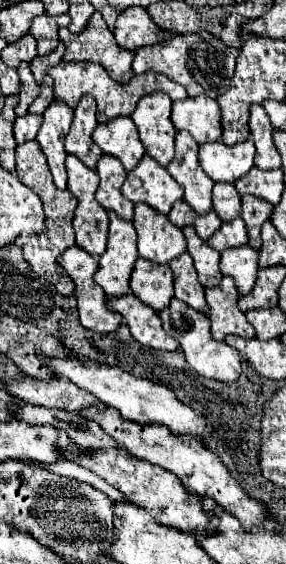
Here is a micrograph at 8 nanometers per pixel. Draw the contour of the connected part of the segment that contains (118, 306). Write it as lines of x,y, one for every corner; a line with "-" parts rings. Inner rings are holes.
126,293
120,297
108,297
106,307
124,317
124,323
128,325
132,337
144,347
162,351
176,351
180,347
174,337
164,333
158,313
142,303
136,295

